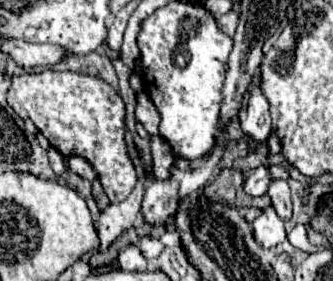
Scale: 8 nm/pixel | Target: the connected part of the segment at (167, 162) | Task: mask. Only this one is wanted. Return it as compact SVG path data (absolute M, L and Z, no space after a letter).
M152 137L152 173L158 181L164 181L170 177L170 169L174 165L174 153L170 145L162 137Z

